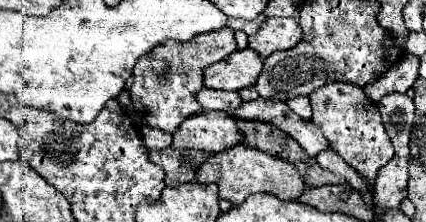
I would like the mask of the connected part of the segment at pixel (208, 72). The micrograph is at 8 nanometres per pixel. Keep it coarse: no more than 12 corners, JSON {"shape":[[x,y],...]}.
{"shape":[[236,50],[204,70],[204,86],[242,90],[262,72],[262,58]]}

